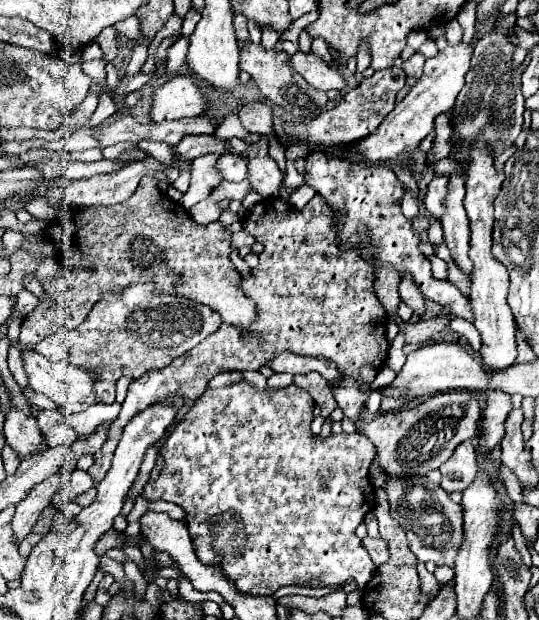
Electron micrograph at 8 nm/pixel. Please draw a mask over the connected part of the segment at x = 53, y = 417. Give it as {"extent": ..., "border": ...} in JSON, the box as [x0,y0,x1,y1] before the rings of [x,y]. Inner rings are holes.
{"extent":[38,408,74,448],"border":[[[56,408],[54,410],[40,410],[40,414],[38,414],[40,432],[44,434],[50,448],[66,444],[66,440],[74,434],[72,426],[68,426],[68,422],[64,422],[64,418],[66,416]]]}

